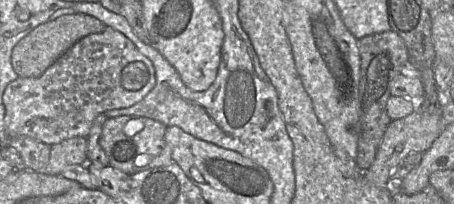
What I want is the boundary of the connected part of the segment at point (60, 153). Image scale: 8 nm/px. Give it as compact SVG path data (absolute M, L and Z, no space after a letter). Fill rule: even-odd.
M73 137L52 145L49 162L43 172L60 175L69 165L87 165L87 147L87 137Z

